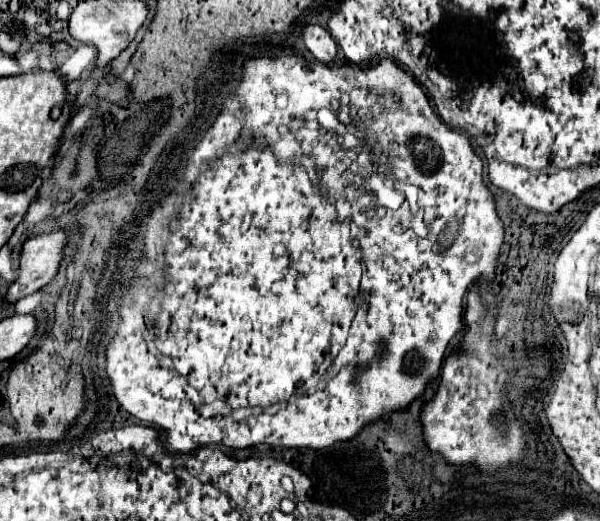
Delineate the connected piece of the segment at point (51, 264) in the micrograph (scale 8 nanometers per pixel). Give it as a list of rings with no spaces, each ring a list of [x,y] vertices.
[[[63,229],[27,239],[19,255],[19,275],[9,285],[7,293],[3,295],[3,301],[13,305],[19,299],[47,285],[57,273],[67,239],[69,239],[69,231],[63,231]]]

